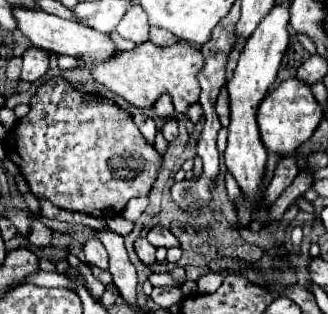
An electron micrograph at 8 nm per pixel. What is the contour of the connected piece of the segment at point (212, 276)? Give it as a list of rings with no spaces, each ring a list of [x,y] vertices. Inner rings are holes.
[[[209,273],[197,281],[198,288],[208,289],[208,293],[215,292],[223,283],[224,277],[220,273]]]

